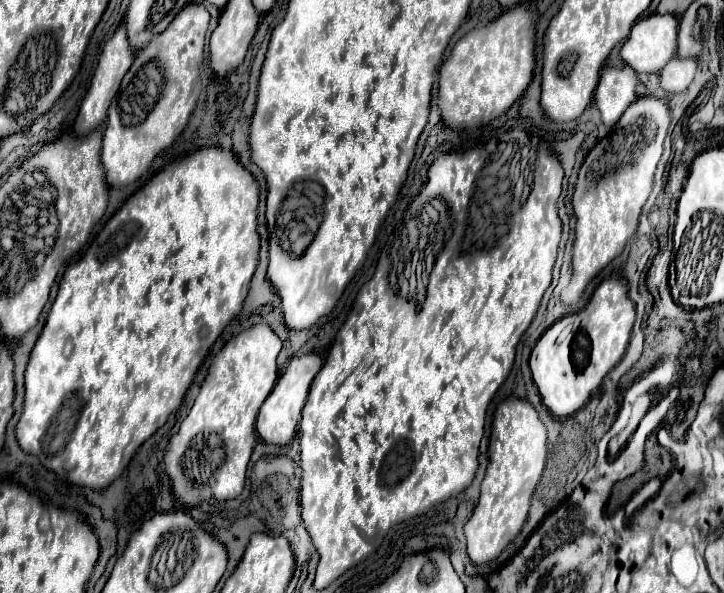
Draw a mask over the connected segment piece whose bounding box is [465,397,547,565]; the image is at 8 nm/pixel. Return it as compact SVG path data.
M519 397L501 401L493 415L493 429L489 439L489 467L481 483L481 497L473 517L465 525L467 555L475 565L485 565L499 557L509 541L521 531L531 495L541 479L547 459L547 433L535 407Z

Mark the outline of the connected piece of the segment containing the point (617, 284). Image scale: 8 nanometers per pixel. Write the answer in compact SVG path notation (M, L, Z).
M619 275L603 279L579 313L553 323L535 343L529 367L543 403L553 415L569 417L579 411L601 385L603 377L621 361L635 321L635 303L627 291L627 279Z

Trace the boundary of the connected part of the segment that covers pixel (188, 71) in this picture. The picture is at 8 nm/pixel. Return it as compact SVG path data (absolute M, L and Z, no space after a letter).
M187 3L161 35L155 35L147 47L137 51L135 63L125 79L129 87L121 89L121 95L113 99L107 113L101 163L107 171L109 185L123 187L139 179L149 169L151 161L187 127L201 93L207 25L207 9L197 3Z

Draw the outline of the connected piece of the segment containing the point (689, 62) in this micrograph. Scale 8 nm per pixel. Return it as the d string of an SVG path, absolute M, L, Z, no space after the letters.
M673 57L663 69L661 69L661 87L667 93L681 93L689 87L689 83L693 81L697 69L697 61L695 59L679 59Z

